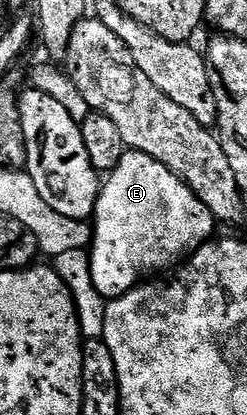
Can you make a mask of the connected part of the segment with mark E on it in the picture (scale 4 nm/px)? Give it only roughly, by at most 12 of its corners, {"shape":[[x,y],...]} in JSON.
{"shape":[[127,151],[93,208],[91,282],[121,297],[214,236],[189,185]]}

